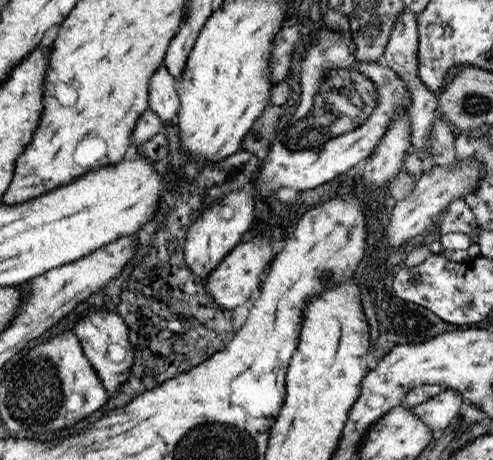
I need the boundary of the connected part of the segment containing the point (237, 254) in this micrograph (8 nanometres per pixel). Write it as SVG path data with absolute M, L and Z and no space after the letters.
M256 236L250 242L239 243L225 259L218 265L218 268L210 274L207 280L204 280L202 286L210 295L217 305L224 310L234 310L236 306L242 306L248 298L252 296L252 292L258 288L260 274L268 268L271 262L272 246L270 246L270 236Z

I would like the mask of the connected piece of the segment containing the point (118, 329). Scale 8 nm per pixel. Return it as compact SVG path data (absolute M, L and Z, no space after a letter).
M96 309L86 313L85 317L80 317L73 331L82 345L84 356L90 361L109 397L116 396L118 389L128 380L130 368L134 364L134 352L128 340L128 326L124 319L111 310Z

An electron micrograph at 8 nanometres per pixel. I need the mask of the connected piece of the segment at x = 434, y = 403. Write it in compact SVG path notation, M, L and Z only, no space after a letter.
M443 389L423 404L414 406L413 411L438 435L459 416L462 401L463 398L455 390Z

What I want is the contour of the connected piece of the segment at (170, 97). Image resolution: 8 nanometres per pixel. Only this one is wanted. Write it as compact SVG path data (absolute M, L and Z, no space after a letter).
M163 64L151 76L149 82L149 109L162 122L175 121L180 110L180 99L177 93L178 84Z

